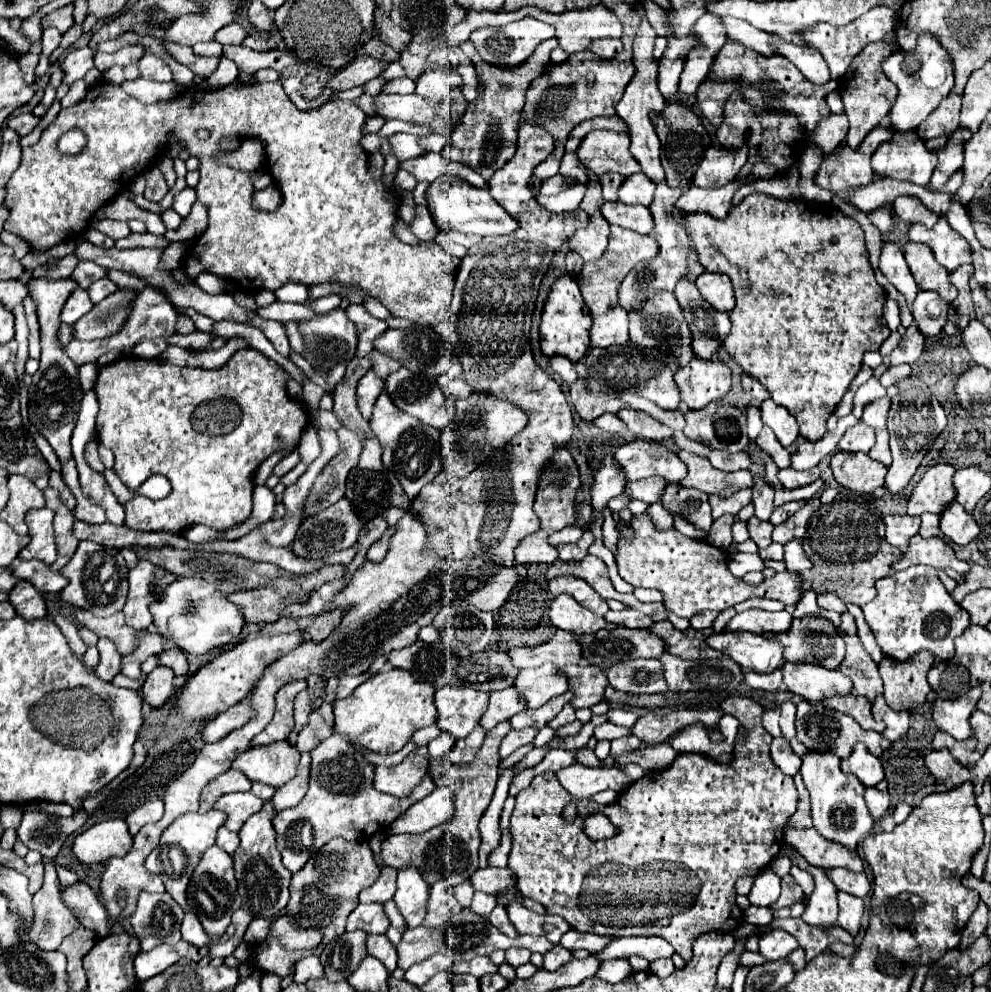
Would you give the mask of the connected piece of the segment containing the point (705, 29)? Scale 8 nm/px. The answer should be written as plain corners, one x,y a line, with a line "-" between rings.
704,14
702,18
698,18
692,28
692,38
696,40
696,46
690,50
684,72
680,76
680,92
688,96
696,92
698,84
706,78
714,56
724,46
726,34
720,18
714,14

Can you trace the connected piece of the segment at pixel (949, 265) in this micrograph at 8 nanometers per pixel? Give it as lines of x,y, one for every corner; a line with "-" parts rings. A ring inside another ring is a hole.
942,216
932,230
922,228
920,224
912,224
908,232
910,242
920,242
926,244
932,252
934,258
952,274
958,266
970,264
972,262
972,250
968,242
950,228
946,218

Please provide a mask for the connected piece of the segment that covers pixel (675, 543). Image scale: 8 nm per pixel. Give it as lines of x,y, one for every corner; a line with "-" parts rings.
646,514
634,516
628,524
634,528
636,538
632,542
626,542
624,538
618,540
616,564
618,564
620,576
636,588
660,590
664,596
666,610
674,612
676,616
692,618
702,610
722,612
750,596
778,600
786,606
798,602
798,596
800,596
798,576
792,572
782,572
772,578
766,578
762,586
750,586
728,572
726,568
728,556
724,550
714,548
712,544
702,540
690,540
682,536
678,530
658,532

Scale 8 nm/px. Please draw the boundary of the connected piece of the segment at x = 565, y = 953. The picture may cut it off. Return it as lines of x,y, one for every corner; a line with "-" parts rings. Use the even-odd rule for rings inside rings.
554,946
550,952
546,952
544,956
544,970
558,970
562,964
566,964
568,960
572,960
570,950
566,950
564,946

